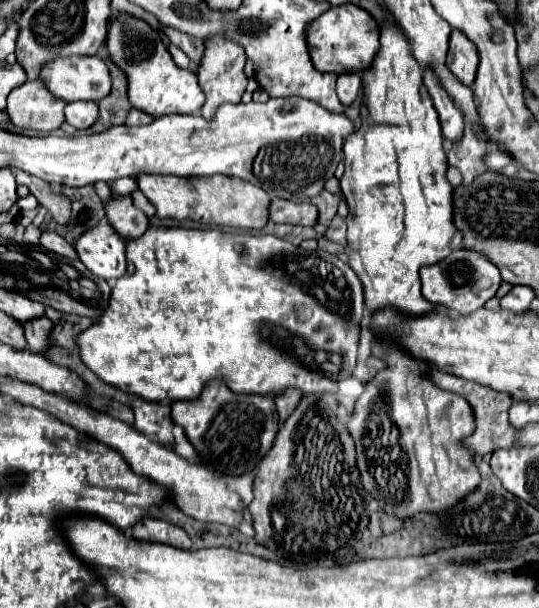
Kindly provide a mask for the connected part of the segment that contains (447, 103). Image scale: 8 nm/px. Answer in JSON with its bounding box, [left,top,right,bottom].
[424,68,464,144]

